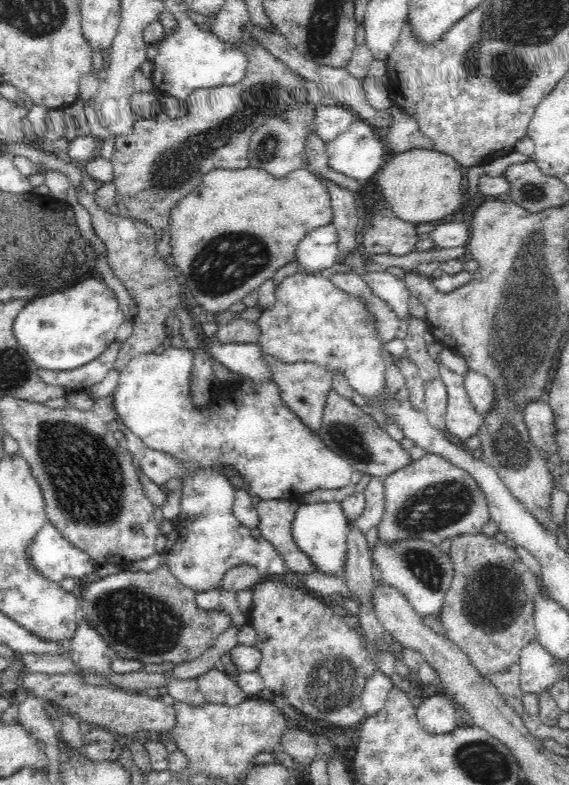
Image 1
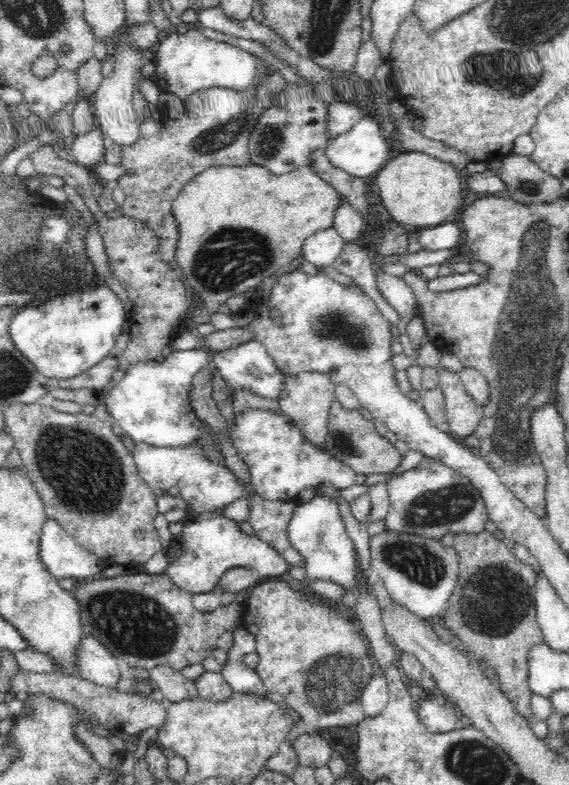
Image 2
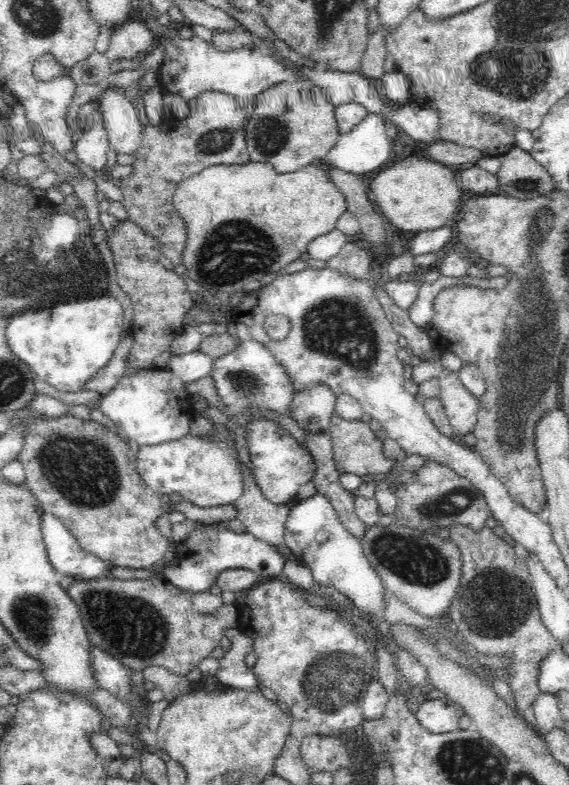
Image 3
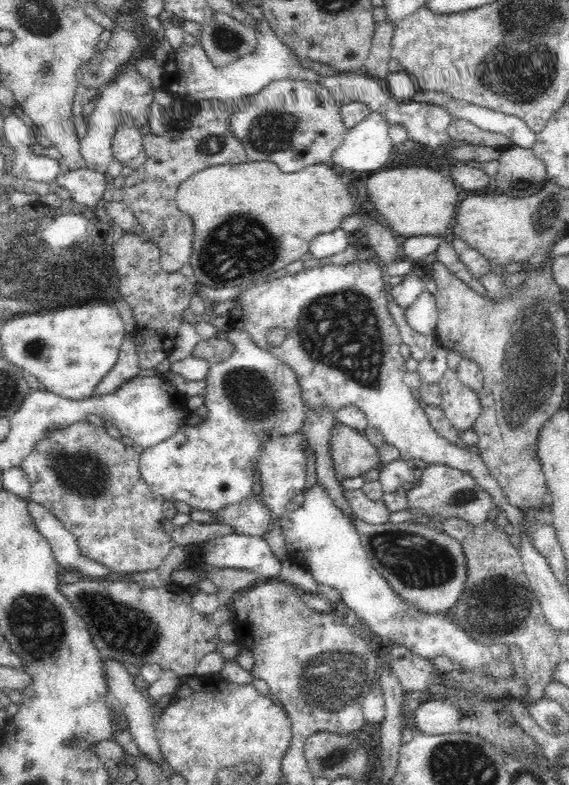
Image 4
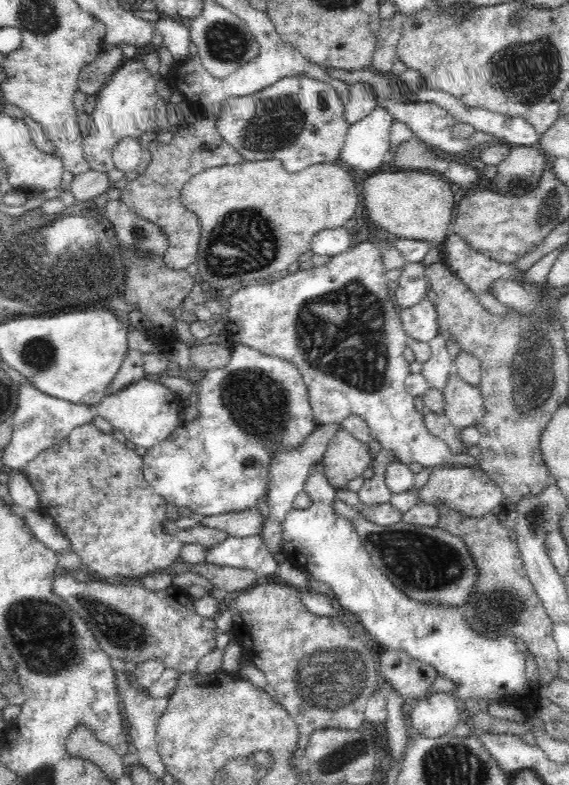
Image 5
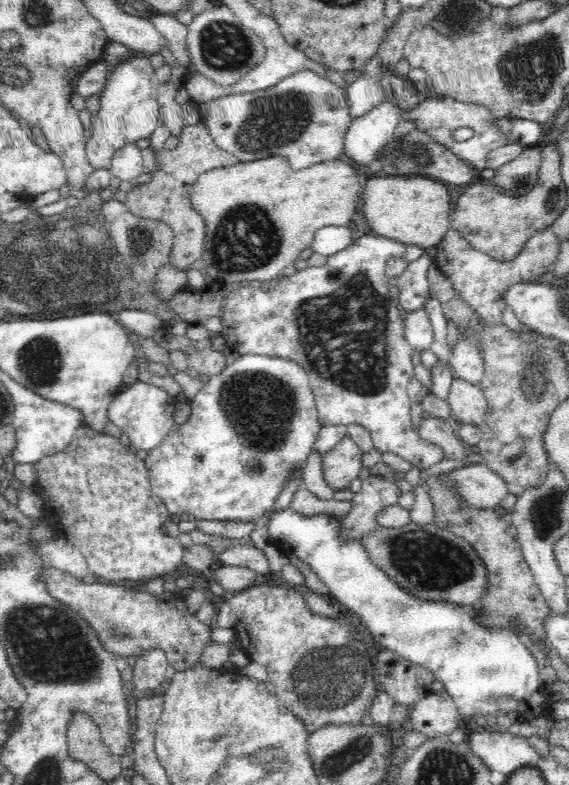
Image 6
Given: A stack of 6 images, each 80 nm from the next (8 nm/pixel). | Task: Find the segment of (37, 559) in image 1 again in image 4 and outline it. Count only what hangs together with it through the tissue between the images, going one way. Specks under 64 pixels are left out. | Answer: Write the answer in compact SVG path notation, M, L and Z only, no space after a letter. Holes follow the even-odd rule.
M34 502L30 503L27 509L40 534L50 543L58 566L78 570L81 576L86 576L88 579L98 579L100 576L108 575L109 570L106 566L90 560L90 556L79 552L74 536L48 509Z

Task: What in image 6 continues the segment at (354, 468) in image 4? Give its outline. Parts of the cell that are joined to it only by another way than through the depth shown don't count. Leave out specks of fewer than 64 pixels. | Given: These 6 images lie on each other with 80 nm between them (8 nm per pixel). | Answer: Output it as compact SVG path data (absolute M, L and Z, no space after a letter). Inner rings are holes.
M346 435L336 446L326 452L322 458L324 479L330 489L340 491L349 489L351 483L359 478L362 468L363 452Z

